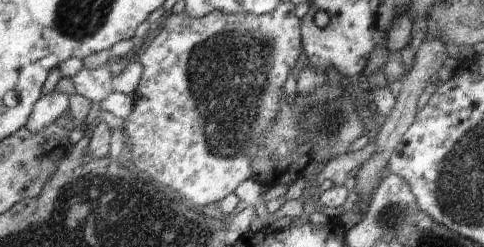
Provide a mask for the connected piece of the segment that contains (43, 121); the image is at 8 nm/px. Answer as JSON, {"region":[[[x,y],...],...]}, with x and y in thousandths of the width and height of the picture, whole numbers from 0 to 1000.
{"region":[[[120,364],[85,389],[72,413],[52,514],[68,538],[85,530],[112,490],[128,490],[128,462],[140,433],[143,393]]]}

